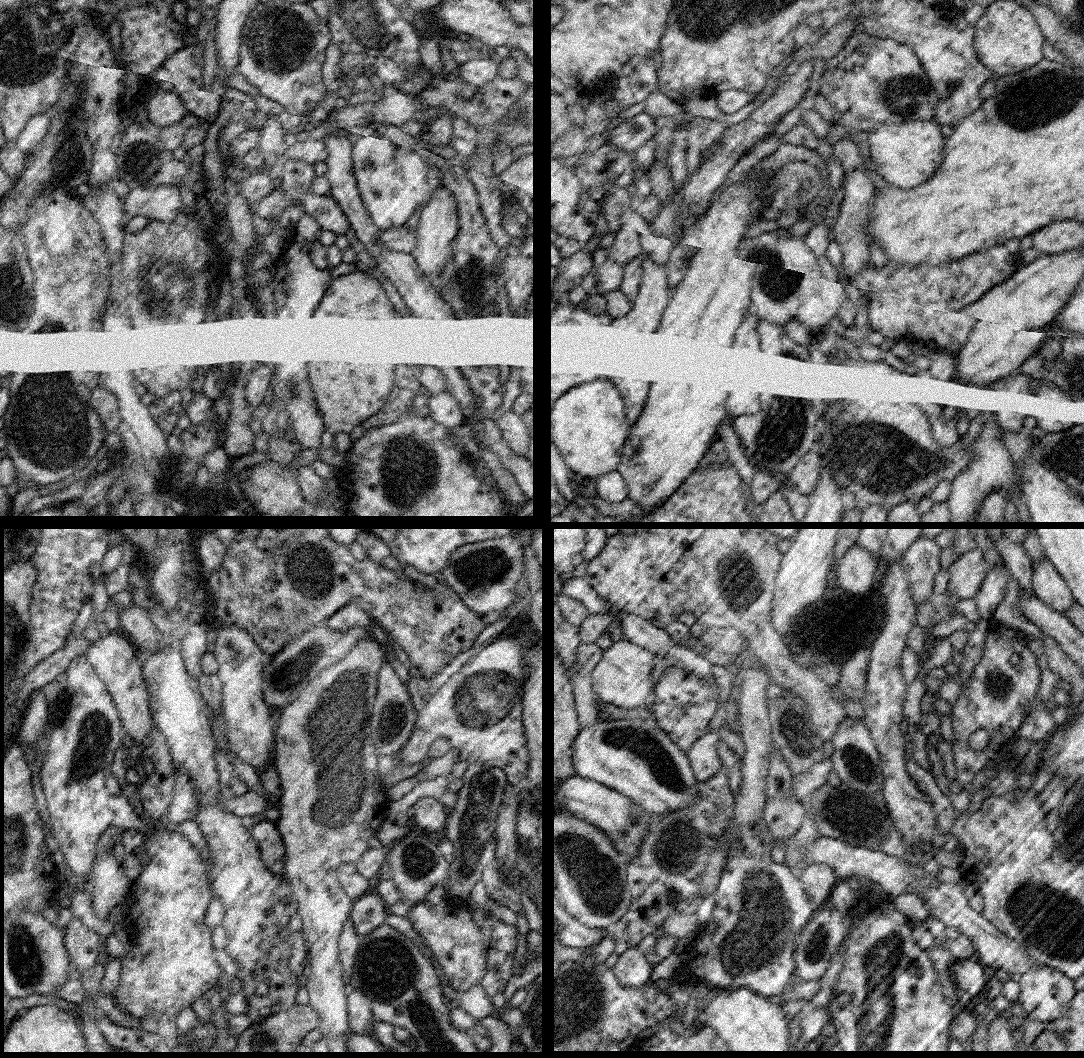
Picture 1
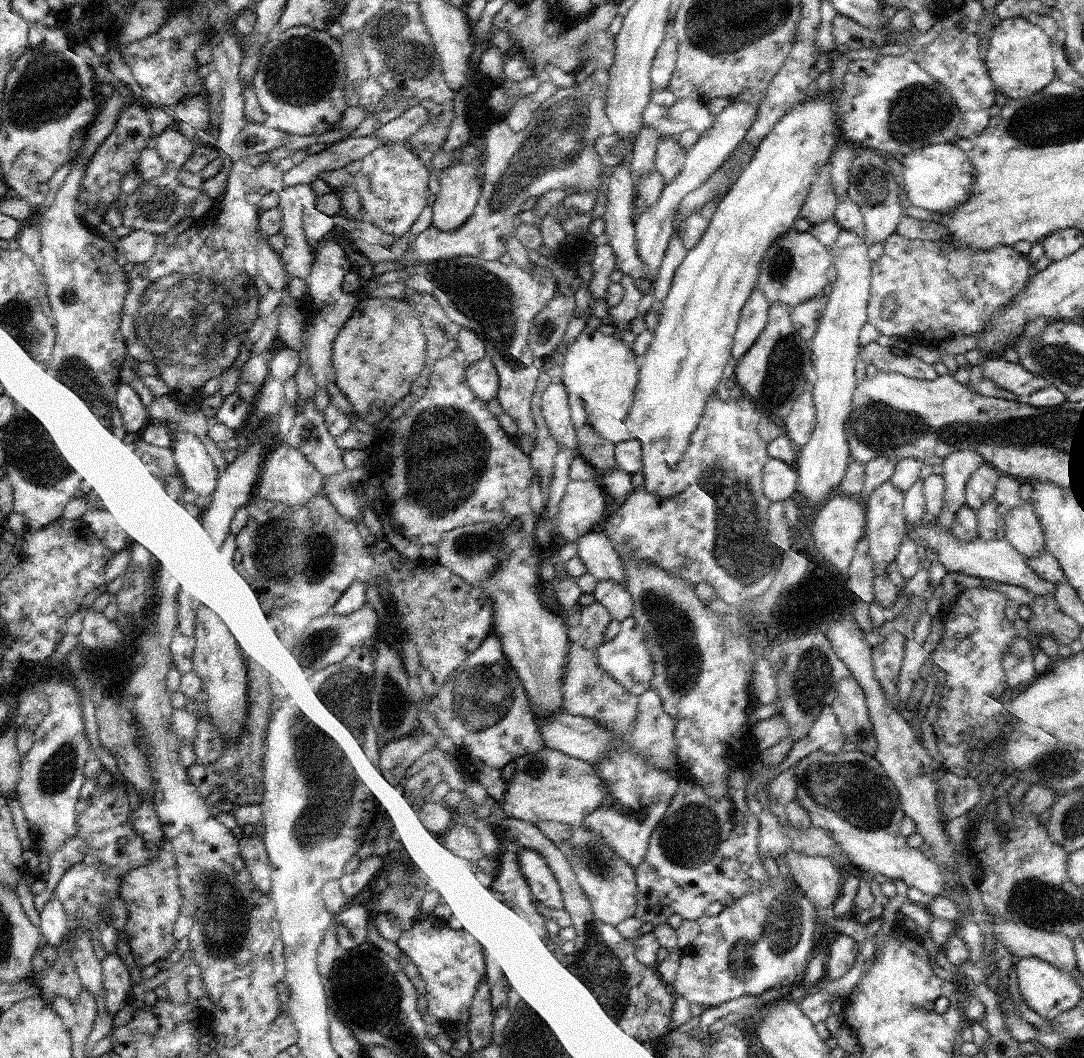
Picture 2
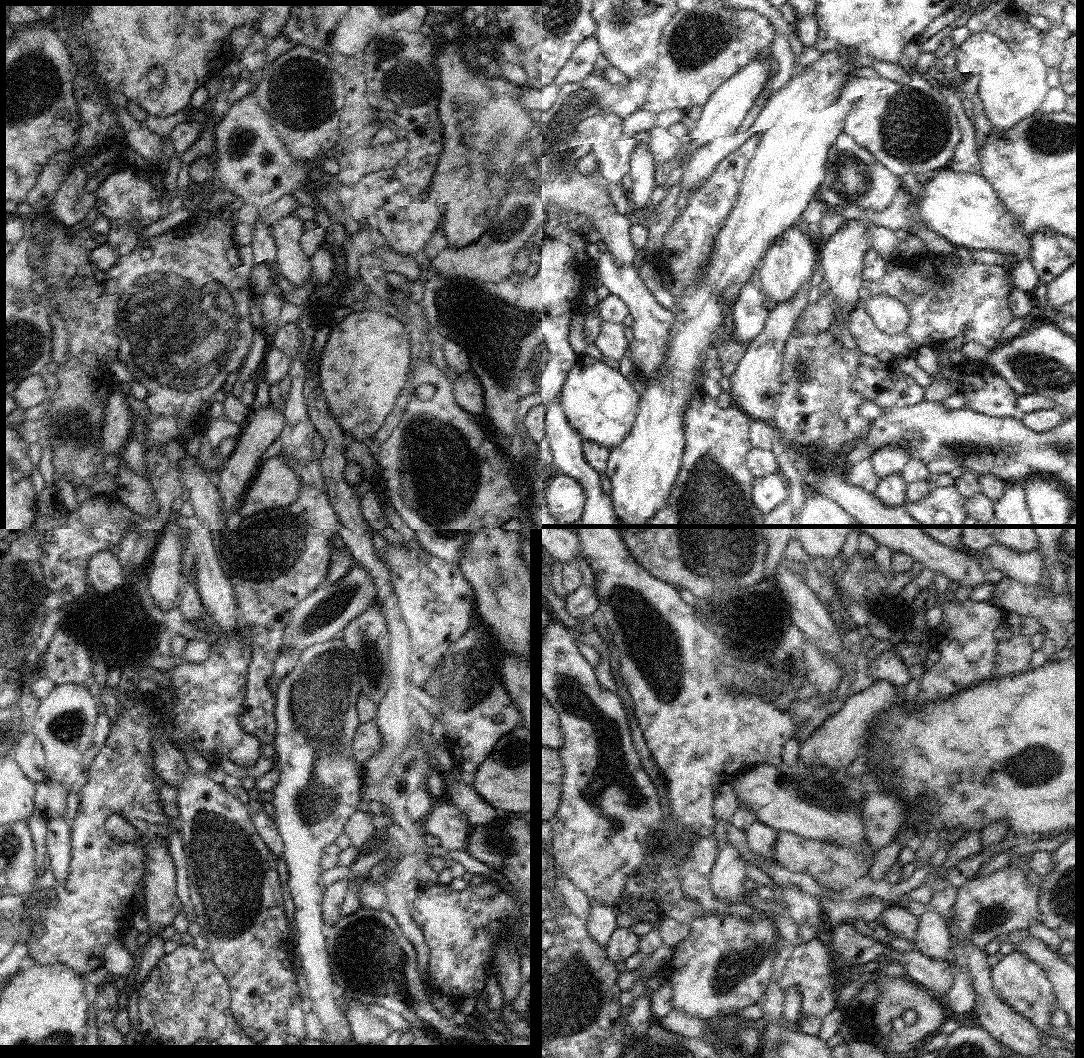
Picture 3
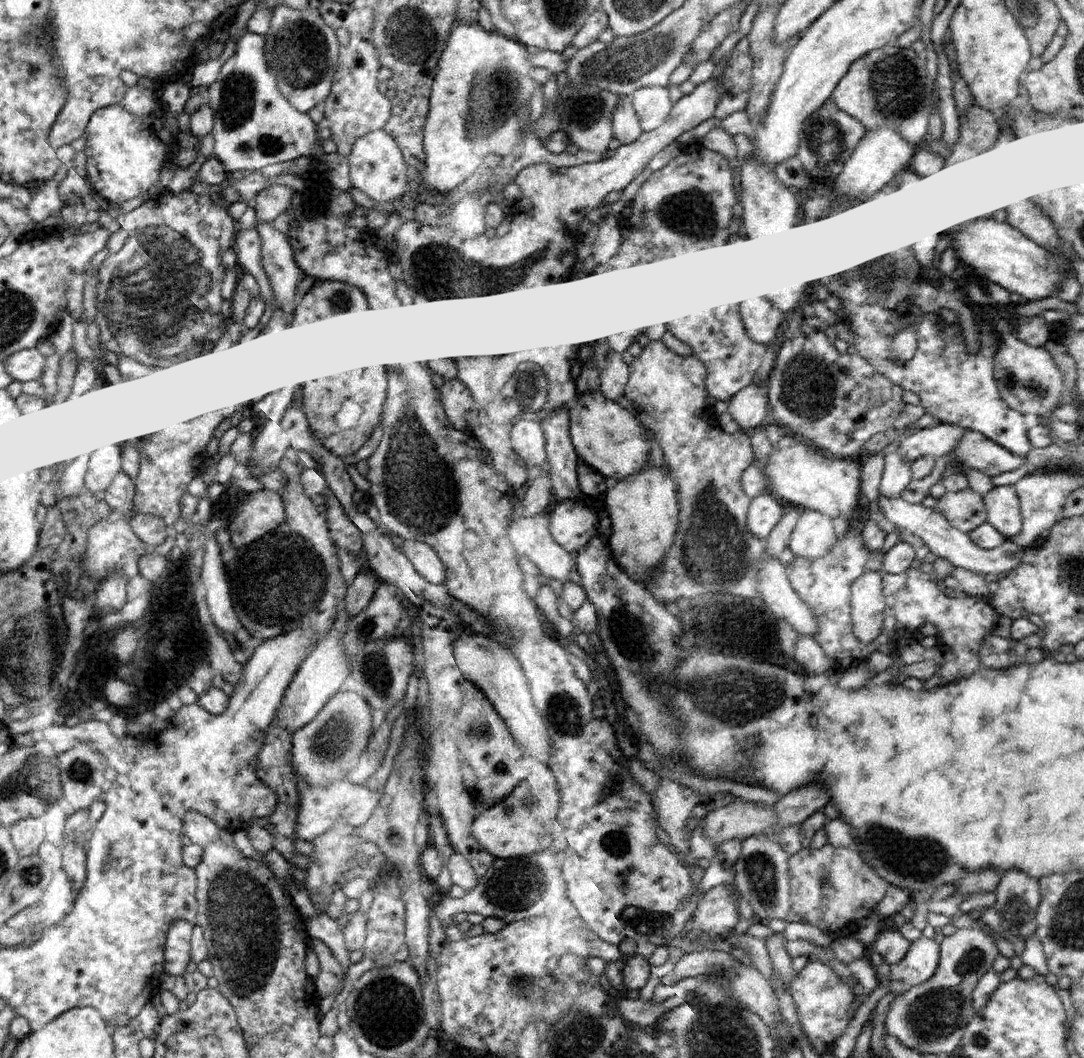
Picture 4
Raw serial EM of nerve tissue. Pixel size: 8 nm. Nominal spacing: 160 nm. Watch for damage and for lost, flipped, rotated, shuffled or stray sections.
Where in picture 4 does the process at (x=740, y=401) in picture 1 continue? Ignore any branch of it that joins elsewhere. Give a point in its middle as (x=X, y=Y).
(x=761, y=319)

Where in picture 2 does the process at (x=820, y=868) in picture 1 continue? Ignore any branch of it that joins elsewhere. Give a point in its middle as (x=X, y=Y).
(x=817, y=876)

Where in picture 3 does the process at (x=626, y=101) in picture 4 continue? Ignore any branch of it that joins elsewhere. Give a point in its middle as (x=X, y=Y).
(x=643, y=164)

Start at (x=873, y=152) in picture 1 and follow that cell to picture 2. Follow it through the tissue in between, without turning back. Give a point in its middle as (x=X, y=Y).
(x=942, y=178)

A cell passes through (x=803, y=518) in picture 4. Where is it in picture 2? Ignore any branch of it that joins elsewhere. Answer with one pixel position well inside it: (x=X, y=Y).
(x=837, y=529)

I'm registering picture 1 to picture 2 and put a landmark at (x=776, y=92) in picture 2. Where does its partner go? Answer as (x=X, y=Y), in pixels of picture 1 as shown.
(x=764, y=81)

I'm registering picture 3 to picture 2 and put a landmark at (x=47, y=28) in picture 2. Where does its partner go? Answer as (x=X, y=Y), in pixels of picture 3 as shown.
(x=48, y=46)

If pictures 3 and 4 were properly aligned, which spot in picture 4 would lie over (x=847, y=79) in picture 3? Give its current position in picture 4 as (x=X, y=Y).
(x=854, y=47)

